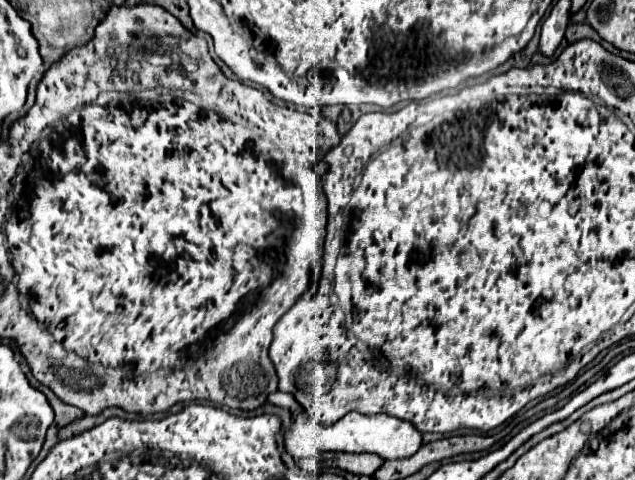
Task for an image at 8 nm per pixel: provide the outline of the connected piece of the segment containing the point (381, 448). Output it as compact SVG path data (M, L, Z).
M275 391L267 399L271 405L289 409L293 415L291 427L285 431L285 451L293 459L301 457L313 457L321 451L345 451L345 453L373 453L381 459L401 459L415 455L421 447L421 433L415 427L409 427L409 423L401 423L401 419L393 419L389 415L361 415L361 413L347 413L343 419L339 419L333 425L315 425L311 427L309 421L303 415L303 409L289 393Z

